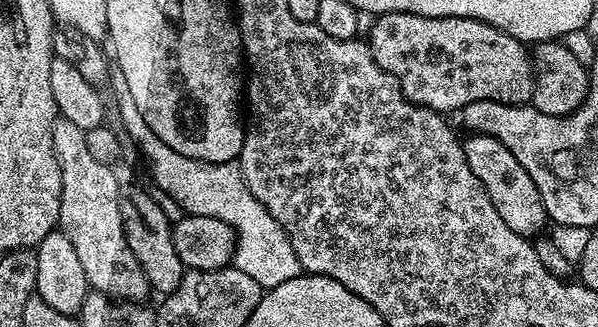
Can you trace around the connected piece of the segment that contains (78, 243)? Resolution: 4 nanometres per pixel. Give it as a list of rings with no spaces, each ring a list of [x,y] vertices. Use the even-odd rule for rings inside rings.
[[[58,117],[53,123],[53,151],[57,154],[63,176],[63,192],[59,204],[59,228],[67,236],[67,240],[71,240],[75,253],[79,255],[79,261],[83,263],[83,272],[87,272],[87,280],[92,289],[123,302],[144,303],[145,297],[150,297],[151,291],[147,276],[143,274],[143,268],[139,268],[139,260],[135,260],[127,244],[127,236],[123,232],[123,216],[119,212],[122,183],[117,183],[112,165],[101,164],[90,155],[84,136],[85,131],[71,124],[71,120]]]

